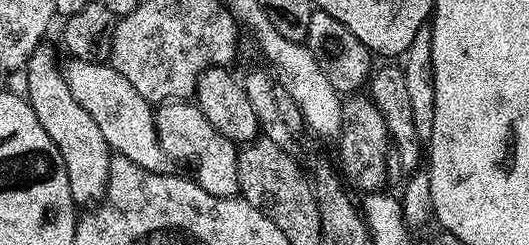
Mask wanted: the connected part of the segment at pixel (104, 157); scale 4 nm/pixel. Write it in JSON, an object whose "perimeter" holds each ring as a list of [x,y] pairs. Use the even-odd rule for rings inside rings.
{"perimeter":[[[44,48],[33,49],[28,57],[26,96],[32,104],[34,115],[38,115],[38,123],[46,127],[46,135],[54,139],[54,147],[58,147],[58,155],[62,155],[62,163],[66,163],[66,175],[70,179],[70,195],[73,201],[77,206],[88,207],[104,196],[113,154],[106,139],[102,139],[102,131],[98,131],[98,123],[94,123],[89,113],[78,107],[78,99],[70,95],[70,87],[66,87],[66,79],[58,61],[56,65],[55,55]]]}

